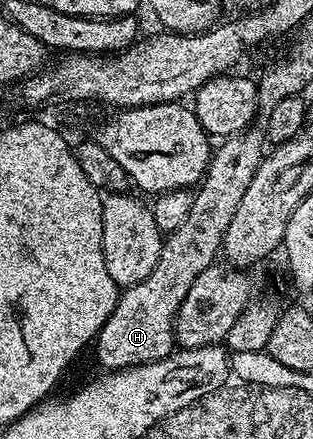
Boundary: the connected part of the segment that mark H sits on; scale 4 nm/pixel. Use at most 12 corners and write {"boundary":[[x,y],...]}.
{"boundary":[[250,127],[212,150],[155,271],[95,338],[102,370],[175,349],[191,283],[218,260],[267,149]]}

